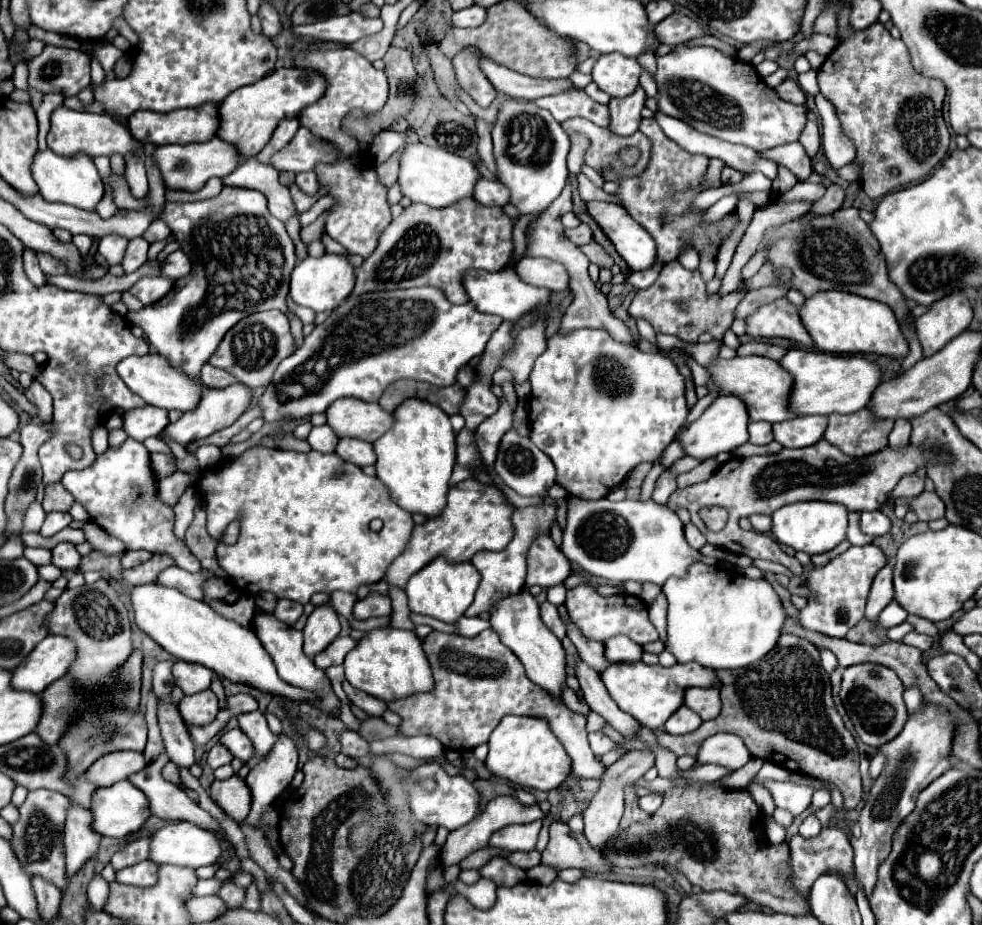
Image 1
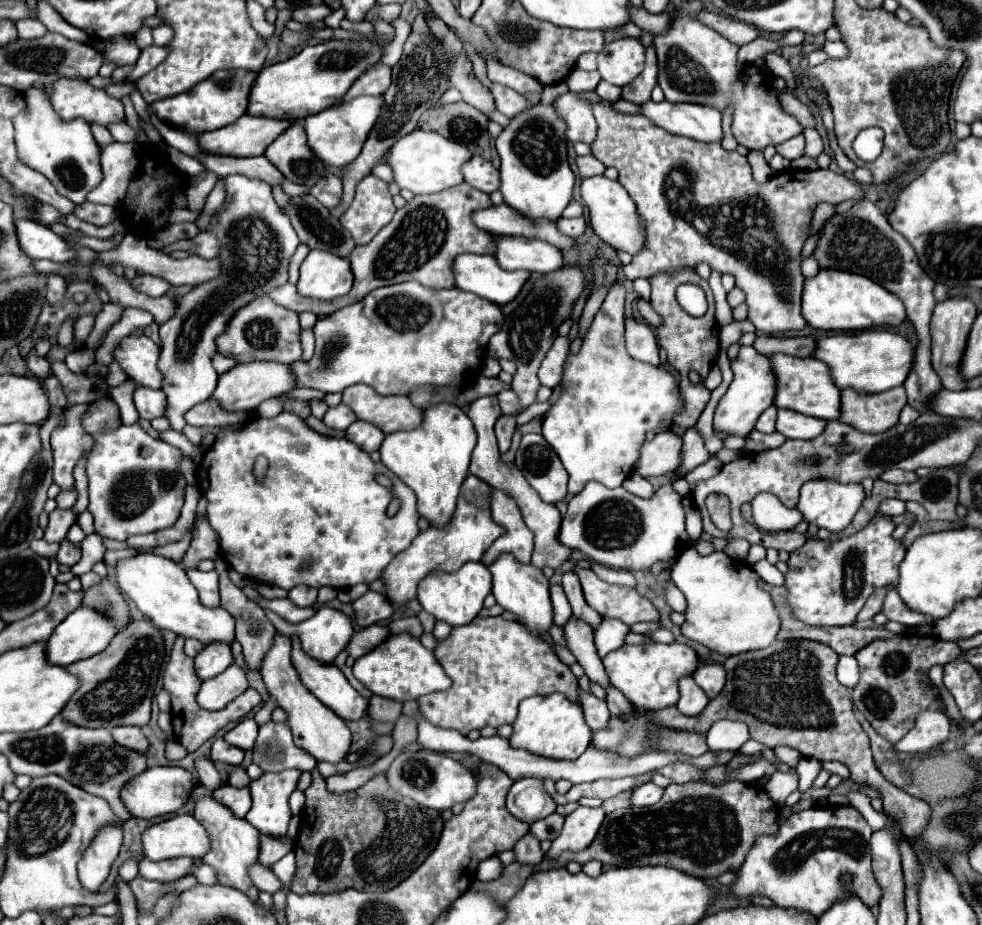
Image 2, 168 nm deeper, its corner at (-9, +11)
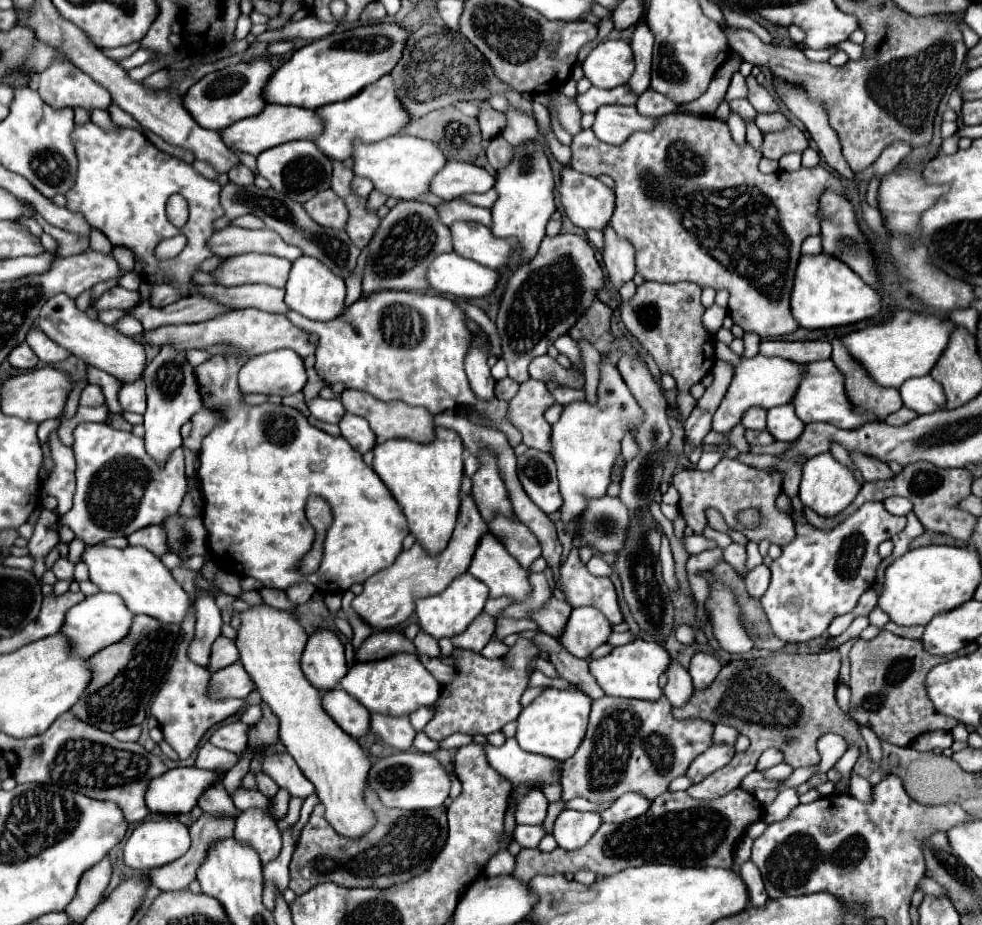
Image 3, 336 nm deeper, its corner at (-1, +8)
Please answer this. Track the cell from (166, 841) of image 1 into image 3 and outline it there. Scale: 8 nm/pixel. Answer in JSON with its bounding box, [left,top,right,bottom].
[124,821,190,871]

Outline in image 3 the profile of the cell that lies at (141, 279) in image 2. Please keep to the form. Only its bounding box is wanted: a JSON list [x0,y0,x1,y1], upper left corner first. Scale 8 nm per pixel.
[94,285,140,311]

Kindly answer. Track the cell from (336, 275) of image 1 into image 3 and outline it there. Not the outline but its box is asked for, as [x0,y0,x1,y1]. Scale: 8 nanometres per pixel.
[284,255,346,321]

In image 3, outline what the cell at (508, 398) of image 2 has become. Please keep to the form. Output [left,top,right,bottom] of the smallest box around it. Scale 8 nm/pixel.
[508,379,554,451]

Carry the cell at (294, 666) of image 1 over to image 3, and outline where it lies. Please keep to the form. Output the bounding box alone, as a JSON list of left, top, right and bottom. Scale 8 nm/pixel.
[320,689,370,739]

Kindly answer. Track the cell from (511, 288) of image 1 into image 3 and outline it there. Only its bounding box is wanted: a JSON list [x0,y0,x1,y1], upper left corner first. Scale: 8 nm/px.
[428,253,500,299]

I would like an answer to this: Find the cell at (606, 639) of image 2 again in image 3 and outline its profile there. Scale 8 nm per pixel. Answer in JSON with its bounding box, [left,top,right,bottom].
[562,607,612,659]

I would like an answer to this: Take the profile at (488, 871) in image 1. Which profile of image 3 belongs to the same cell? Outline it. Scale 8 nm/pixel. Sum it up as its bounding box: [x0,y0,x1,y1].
[512,825,546,849]

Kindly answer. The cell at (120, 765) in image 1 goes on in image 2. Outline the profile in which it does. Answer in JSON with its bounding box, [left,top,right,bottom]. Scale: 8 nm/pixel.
[112,726,148,752]

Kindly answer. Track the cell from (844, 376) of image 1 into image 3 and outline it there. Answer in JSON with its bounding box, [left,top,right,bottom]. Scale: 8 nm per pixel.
[842,311,954,387]

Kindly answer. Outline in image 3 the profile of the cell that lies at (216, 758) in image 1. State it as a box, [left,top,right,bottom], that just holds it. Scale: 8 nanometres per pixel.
[196,741,238,773]

